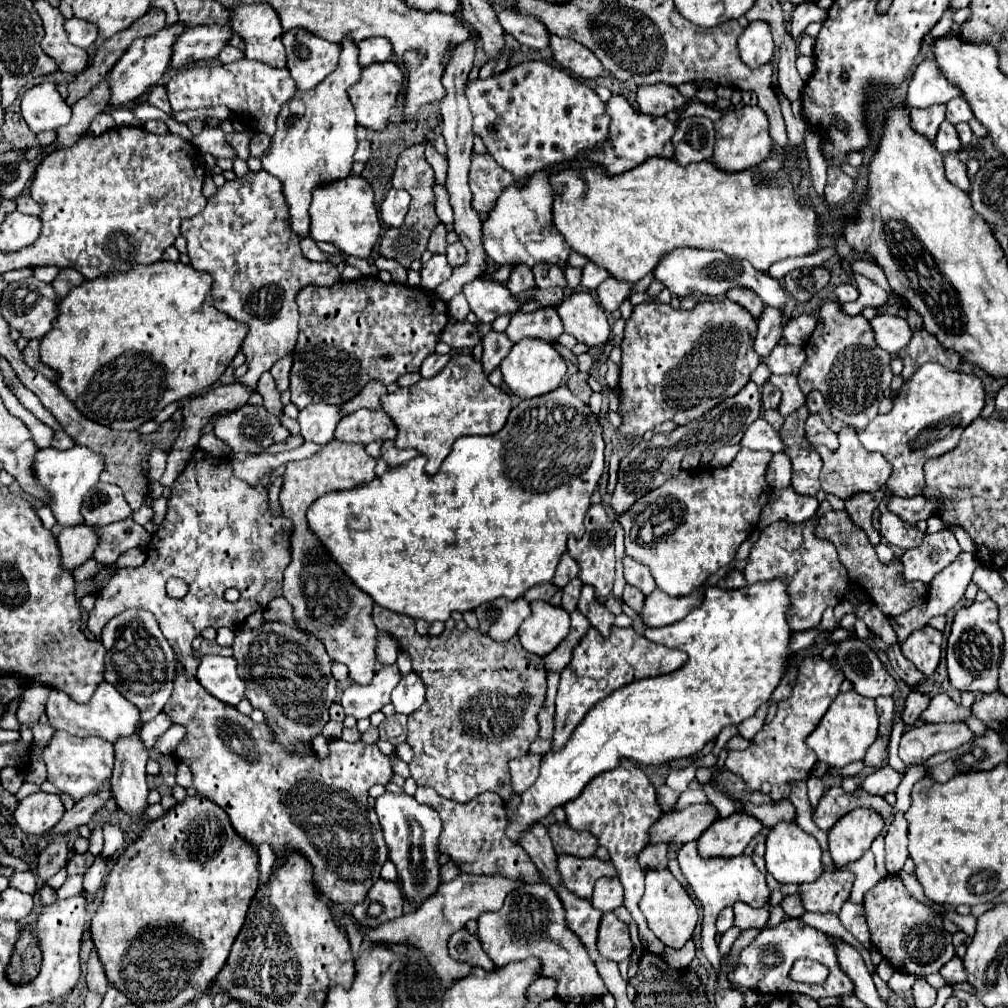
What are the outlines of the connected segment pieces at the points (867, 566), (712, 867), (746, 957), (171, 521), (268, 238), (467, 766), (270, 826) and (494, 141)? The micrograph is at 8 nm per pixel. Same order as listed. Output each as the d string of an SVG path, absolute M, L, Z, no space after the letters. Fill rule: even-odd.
M829 511L827 515L823 515L823 519L817 523L815 527L815 535L819 539L827 539L835 545L837 553L839 553L839 561L845 565L851 581L855 585L859 585L869 599L873 599L873 603L887 615L887 617L897 617L905 611L909 611L911 607L923 603L927 599L927 585L915 581L913 587L907 587L901 583L899 575L903 571L903 565L900 560L894 563L881 563L877 559L875 547L869 543L867 535L863 535L863 531L859 531L859 527L855 527L849 519L847 519L847 511Z
M685 843L679 851L679 865L683 875L687 877L695 897L699 899L699 903L703 905L703 923L701 923L701 949L703 955L707 957L707 961L713 965L717 977L721 971L721 955L717 951L717 943L715 943L715 919L717 915L725 909L731 907L737 901L747 903L749 907L767 907L769 905L769 897L771 891L767 887L765 875L755 867L753 859L747 857L735 857L735 859L699 859L697 855L697 843Z
M783 919L779 925L763 929L755 941L745 947L739 955L739 965L733 973L727 975L727 979L733 985L751 987L753 991L765 993L765 995L791 995L791 993L803 993L813 999L831 997L831 995L849 995L853 993L851 979L839 971L839 965L835 963L835 949L831 943L827 943L827 935L805 925L801 919ZM799 957L807 957L813 961L823 963L829 969L829 977L823 985L809 985L809 983L795 983L789 979L789 969Z
M197 449L189 459L185 471L171 487L171 497L167 499L167 515L161 527L153 533L157 539L157 549L151 545L147 549L147 559L137 569L117 569L109 583L101 589L95 601L95 609L89 613L89 631L99 637L103 625L115 617L119 611L129 607L147 609L155 615L163 635L171 643L175 655L191 655L191 641L207 627L239 627L249 613L265 609L271 599L281 597L283 571L291 563L291 529L293 523L287 517L275 517L269 509L269 497L265 487L269 485L269 475L265 475L255 487L233 475L229 457L215 457L203 449ZM169 577L181 577L189 585L185 599L169 599L165 593L165 583ZM229 587L237 587L241 599L237 603L225 601L223 593Z
M267 171L235 177L233 181L225 181L225 185L207 199L207 207L199 215L181 223L181 235L187 239L187 255L191 259L191 267L209 273L213 279L211 295L215 309L235 321L247 323L249 327L249 333L241 347L247 357L245 363L249 365L249 371L237 379L237 383L245 385L249 391L255 391L259 377L269 371L273 363L283 355L289 355L297 343L299 311L295 295L299 289L305 285L335 285L341 281L341 275L333 263L315 263L301 255L299 237L287 227L287 203L279 187L283 187L279 179L267 175Z
M379 605L373 607L373 621L379 631L397 639L399 651L405 651L411 657L411 669L421 677L427 689L425 703L409 715L407 743L415 751L409 771L415 783L429 785L439 791L439 795L459 803L467 803L485 791L493 791L509 803L515 797L515 791L511 787L507 763L515 757L527 755L529 745L539 733L537 713L543 707L547 683L543 659L527 655L527 651L519 647L517 637L511 637L507 643L495 643L487 639L487 635L481 635L479 629L445 629L437 637L423 637L415 631L411 617L387 611Z
M175 673L173 683L175 691L163 713L169 715L171 723L187 729L183 741L175 747L173 757L191 769L191 785L197 789L197 793L223 807L235 831L249 843L271 843L279 859L285 855L287 845L301 851L311 861L315 869L315 883L327 901L349 905L361 903L371 885L379 879L381 867L387 861L387 845L383 841L383 831L379 827L375 809L367 803L367 791L375 783L389 783L393 775L389 757L383 755L375 743L345 743L341 739L331 741L333 751L325 761L311 753L311 747L303 743L297 743L301 755L289 755L283 751L283 747L279 747L279 743L273 741L267 723L253 723L235 707L221 703L203 691L195 675Z
M543 61L519 63L495 77L467 83L467 99L473 111L473 133L481 135L487 151L495 157L495 161L511 171L517 179L521 179L525 173L533 175L543 171L553 163L575 159L583 151L601 145L609 135L605 103L597 97L597 93L571 77L567 71L551 67Z

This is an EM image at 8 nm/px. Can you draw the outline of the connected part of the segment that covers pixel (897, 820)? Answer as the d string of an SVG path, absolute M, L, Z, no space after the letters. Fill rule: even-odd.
M901 811L895 813L893 823L885 833L885 867L887 873L899 873L907 861L907 821Z

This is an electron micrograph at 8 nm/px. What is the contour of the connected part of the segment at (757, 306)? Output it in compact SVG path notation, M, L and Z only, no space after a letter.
M733 287L727 291L727 297L739 305L743 305L755 319L759 319L759 315L763 313L763 301L759 299L759 295L755 295L755 291L747 289L747 287Z

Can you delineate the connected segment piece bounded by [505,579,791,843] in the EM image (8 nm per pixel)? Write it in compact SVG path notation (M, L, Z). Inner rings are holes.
M781 579L739 591L707 587L703 603L685 619L667 627L647 627L649 641L685 651L687 663L669 675L641 679L613 691L585 715L563 751L545 753L537 781L521 793L521 803L509 819L507 837L519 843L527 827L545 819L555 807L577 799L593 777L615 769L623 757L641 765L667 765L699 753L723 727L751 717L761 703L769 701L783 677L791 637L785 619L787 605Z

